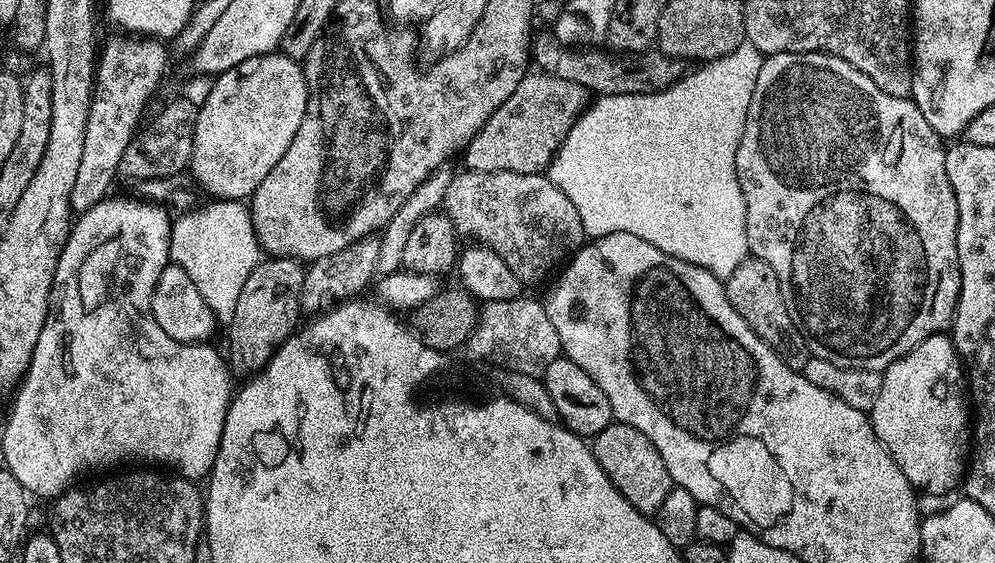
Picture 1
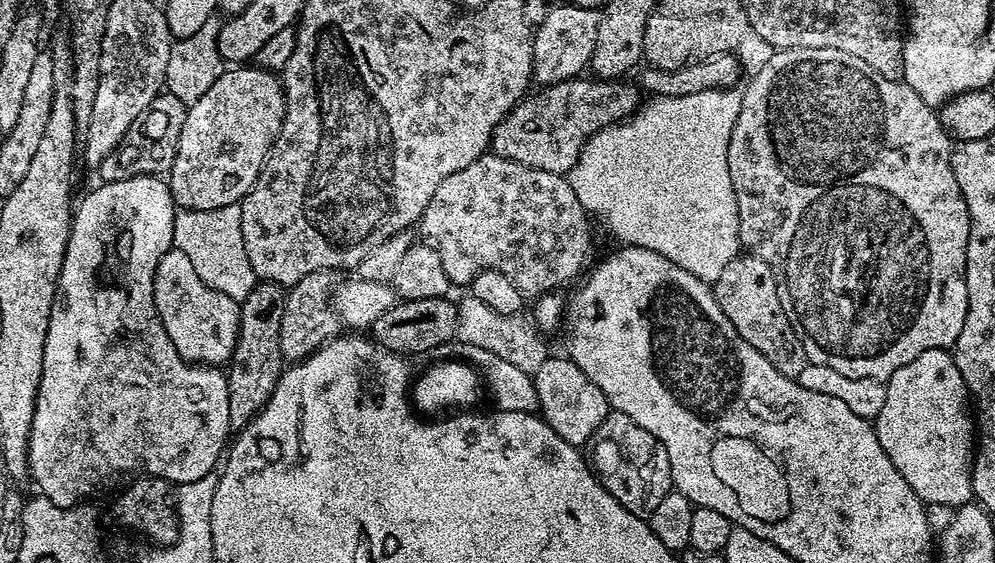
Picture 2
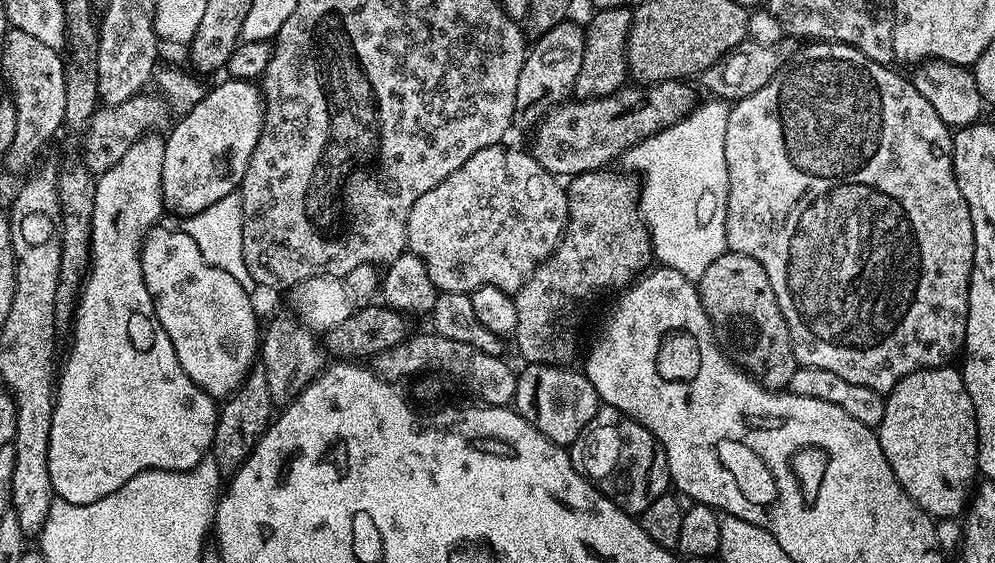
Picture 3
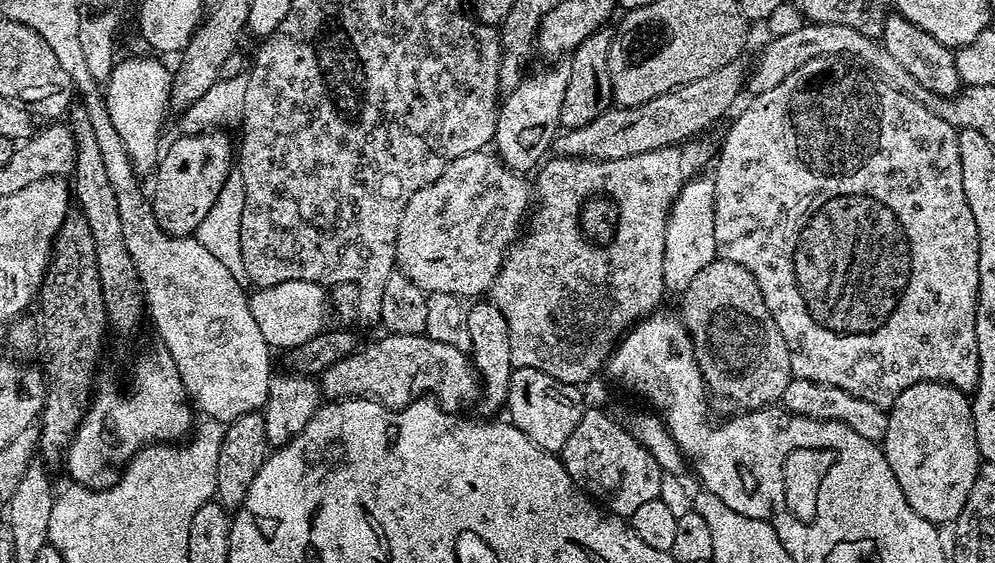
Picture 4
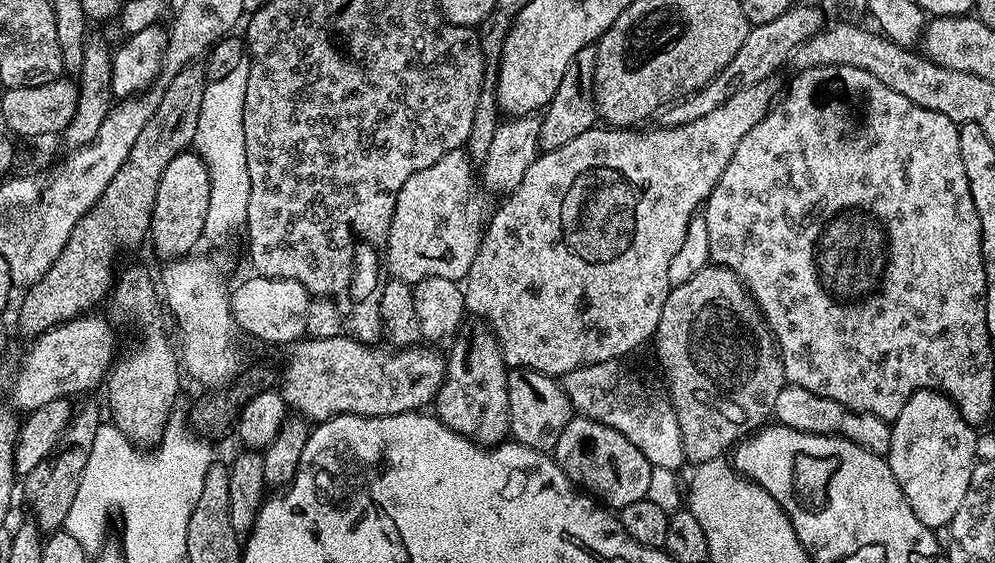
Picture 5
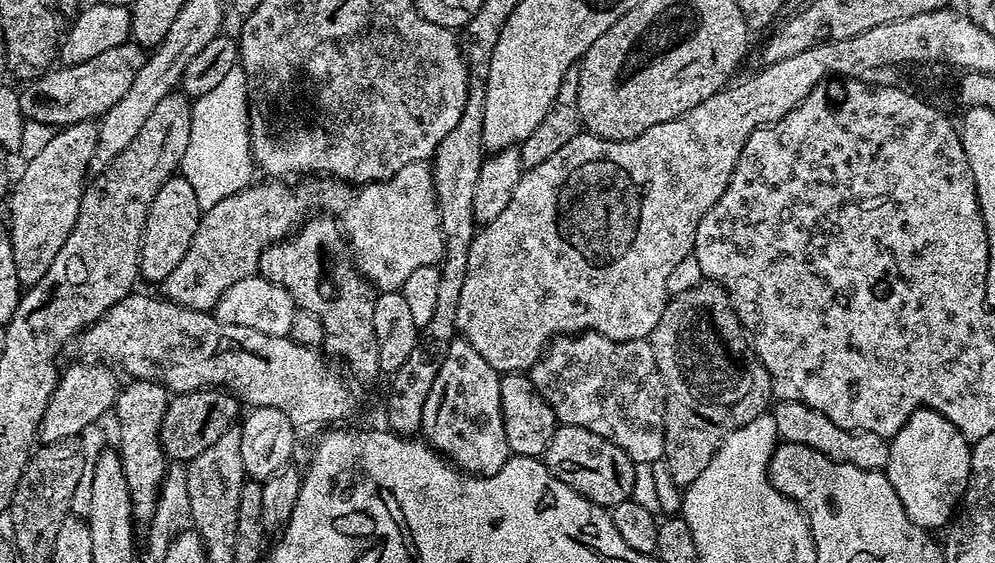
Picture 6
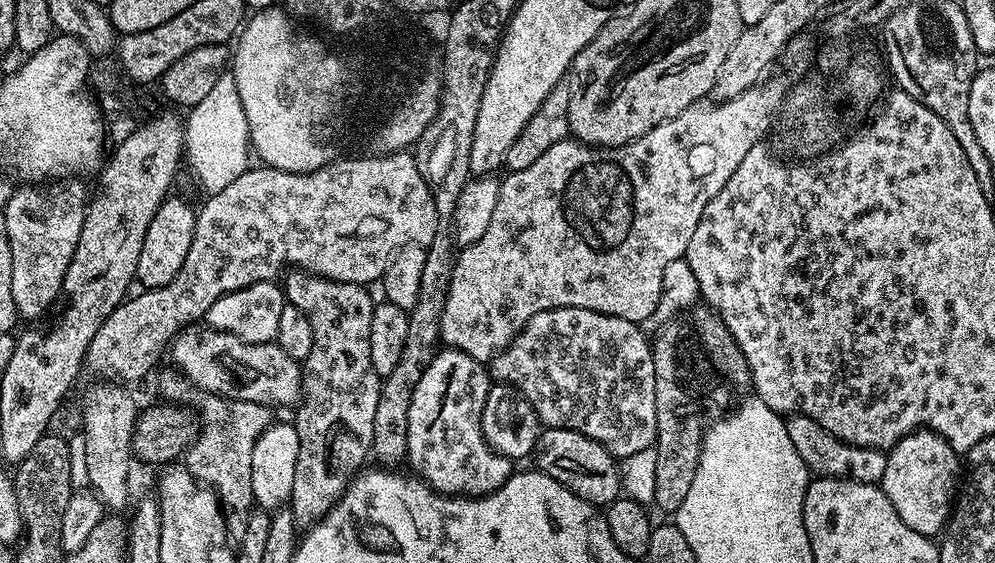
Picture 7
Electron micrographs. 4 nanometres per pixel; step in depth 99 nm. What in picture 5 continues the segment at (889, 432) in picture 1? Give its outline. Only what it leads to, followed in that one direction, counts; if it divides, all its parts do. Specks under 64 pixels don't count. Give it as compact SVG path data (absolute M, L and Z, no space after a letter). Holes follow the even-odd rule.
M929 388L915 392L906 406L902 406L902 414L891 421L891 426L890 450L886 459L914 514L933 530L940 530L943 524L944 527L951 525L974 474L977 429L962 418L949 396L931 392Z

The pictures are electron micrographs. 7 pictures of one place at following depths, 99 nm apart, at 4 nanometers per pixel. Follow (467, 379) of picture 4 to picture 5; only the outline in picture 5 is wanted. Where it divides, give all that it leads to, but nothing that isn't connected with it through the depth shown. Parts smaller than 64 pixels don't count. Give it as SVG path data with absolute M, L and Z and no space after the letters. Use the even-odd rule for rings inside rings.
M346 334L321 340L304 338L291 345L289 352L292 353L284 364L282 383L278 388L285 405L291 411L293 408L296 411L293 413L299 414L309 422L329 420L331 416L393 416L403 412L415 412L431 405L438 390L444 385L445 357L439 356L432 346L413 346L395 350L388 346L380 347L359 344Z

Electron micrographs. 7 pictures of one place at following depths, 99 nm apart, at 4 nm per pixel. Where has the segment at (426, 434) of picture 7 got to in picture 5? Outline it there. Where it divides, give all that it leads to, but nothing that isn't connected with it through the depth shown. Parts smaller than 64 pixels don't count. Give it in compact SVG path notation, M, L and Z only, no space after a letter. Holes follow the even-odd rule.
M465 323L451 341L452 353L447 353L446 356L444 385L436 395L434 415L459 436L466 436L480 446L495 446L509 435L509 369L504 363L496 337L492 335L487 323L471 323Z

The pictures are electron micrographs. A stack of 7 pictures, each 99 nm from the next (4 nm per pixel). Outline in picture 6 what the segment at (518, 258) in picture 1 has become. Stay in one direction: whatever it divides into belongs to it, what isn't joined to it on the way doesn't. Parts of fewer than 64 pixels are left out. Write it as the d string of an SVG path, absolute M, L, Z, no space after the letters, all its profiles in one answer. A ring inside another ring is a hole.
M425 161L402 166L389 180L356 187L335 178L304 178L299 182L272 178L264 183L268 184L252 182L202 212L186 258L178 262L174 274L162 281L163 299L190 310L212 312L220 296L234 282L257 275L265 248L288 239L317 210L342 221L356 269L380 292L403 289L406 278L418 266L439 265L444 259L440 206L436 201L432 169Z

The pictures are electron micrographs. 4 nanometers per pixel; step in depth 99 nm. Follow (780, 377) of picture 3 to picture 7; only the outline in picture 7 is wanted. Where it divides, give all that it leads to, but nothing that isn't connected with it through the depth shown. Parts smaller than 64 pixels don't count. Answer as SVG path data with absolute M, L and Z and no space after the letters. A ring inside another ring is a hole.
M697 302L690 308L677 312L671 320L663 325L656 340L651 341L654 358L654 374L656 375L656 443L654 453L654 486L650 491L651 499L662 511L675 514L682 506L690 482L694 482L694 470L700 461L700 447L704 441L704 433L713 420L719 420L737 403L736 391L749 383L750 377L746 358L742 350L738 350L738 342L726 330L726 322L714 309L703 302Z

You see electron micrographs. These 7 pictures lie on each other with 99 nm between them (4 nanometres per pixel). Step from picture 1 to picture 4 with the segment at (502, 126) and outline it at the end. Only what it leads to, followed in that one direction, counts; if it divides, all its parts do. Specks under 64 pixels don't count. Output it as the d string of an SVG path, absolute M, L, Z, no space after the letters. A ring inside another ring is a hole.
M743 63L727 64L706 78L686 82L650 102L638 106L609 106L594 122L586 126L561 131L554 141L554 148L561 156L578 156L593 160L613 160L634 154L665 148L671 144L682 144L704 134L715 120L728 112L728 107L739 98L746 84L746 68Z

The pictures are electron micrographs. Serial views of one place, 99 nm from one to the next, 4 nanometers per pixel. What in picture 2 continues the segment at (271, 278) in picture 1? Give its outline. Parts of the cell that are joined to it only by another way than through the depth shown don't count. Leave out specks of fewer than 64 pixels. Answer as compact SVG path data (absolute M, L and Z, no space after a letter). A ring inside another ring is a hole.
M258 282L250 290L250 294L246 294L246 298L239 301L240 329L238 330L236 345L232 351L232 359L226 365L228 397L230 398L230 425L233 429L239 430L245 427L257 416L264 403L271 398L272 391L274 391L280 380L282 357L280 343L278 342L278 326L282 320L284 294L285 289L279 284Z

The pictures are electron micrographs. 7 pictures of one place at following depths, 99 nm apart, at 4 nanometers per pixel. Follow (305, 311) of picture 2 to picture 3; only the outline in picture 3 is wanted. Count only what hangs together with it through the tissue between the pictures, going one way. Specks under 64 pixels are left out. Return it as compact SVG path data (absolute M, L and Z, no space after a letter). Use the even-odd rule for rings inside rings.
M295 315L292 316L274 317L268 329L265 332L263 329L258 344L258 360L266 374L266 386L276 402L291 400L295 393L311 384L326 367L326 349L321 337Z

